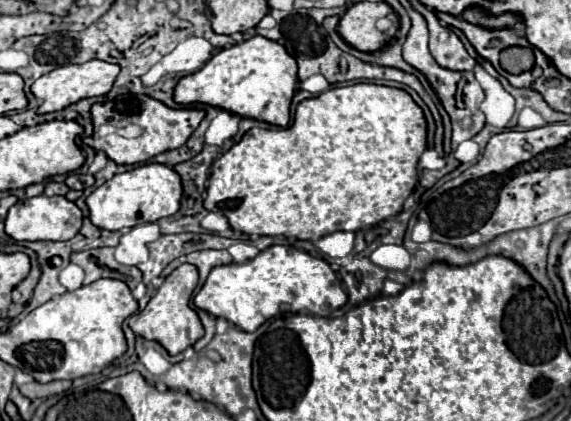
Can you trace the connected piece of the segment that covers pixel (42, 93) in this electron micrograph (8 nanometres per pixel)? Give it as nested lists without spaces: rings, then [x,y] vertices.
[[[89,60],[85,64],[65,64],[65,66],[55,68],[49,74],[43,74],[41,78],[37,78],[31,86],[31,92],[41,100],[39,114],[57,112],[83,98],[107,94],[113,88],[117,74],[119,74],[119,66],[111,64],[111,62],[103,62],[103,60]]]

